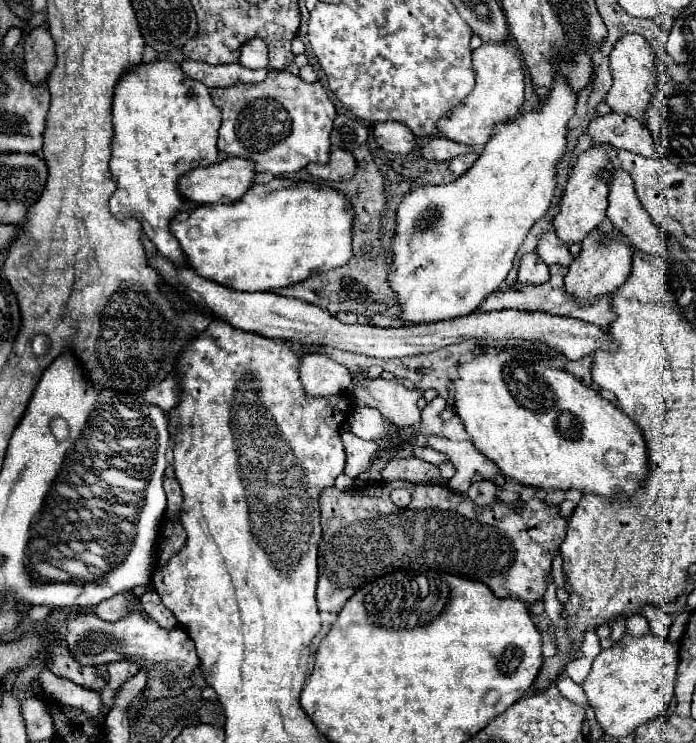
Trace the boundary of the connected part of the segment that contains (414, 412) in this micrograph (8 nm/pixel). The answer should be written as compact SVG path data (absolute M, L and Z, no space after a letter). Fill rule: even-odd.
M362 379L360 385L350 385L348 393L354 399L354 405L368 405L380 409L382 417L394 423L400 429L412 429L420 423L420 409L416 401L422 397L420 391L410 391L402 383L384 381L384 379Z

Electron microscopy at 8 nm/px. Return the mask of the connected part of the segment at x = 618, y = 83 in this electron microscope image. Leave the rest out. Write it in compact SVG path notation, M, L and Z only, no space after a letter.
M626 35L622 37L612 55L610 55L610 71L614 77L614 83L606 95L606 103L612 109L612 113L622 113L628 117L638 119L642 125L646 125L646 111L650 107L650 101L656 95L656 67L654 67L654 53L646 39L640 35Z

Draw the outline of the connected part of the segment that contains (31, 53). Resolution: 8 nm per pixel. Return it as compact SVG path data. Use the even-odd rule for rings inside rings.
M36 27L24 43L24 71L26 77L32 83L42 83L46 81L50 69L54 67L54 41L52 35L48 33L48 29Z

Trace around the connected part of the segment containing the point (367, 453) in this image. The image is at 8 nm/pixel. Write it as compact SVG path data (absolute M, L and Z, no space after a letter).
M344 431L342 433L342 443L344 443L344 451L346 451L346 469L344 473L352 479L356 479L358 475L362 475L368 465L370 459L376 455L376 441L366 441L356 437L352 431Z

